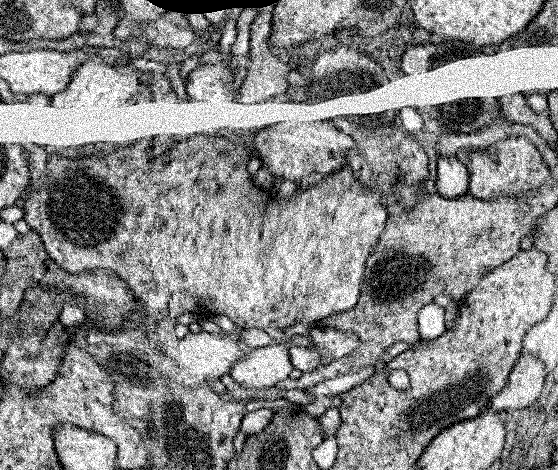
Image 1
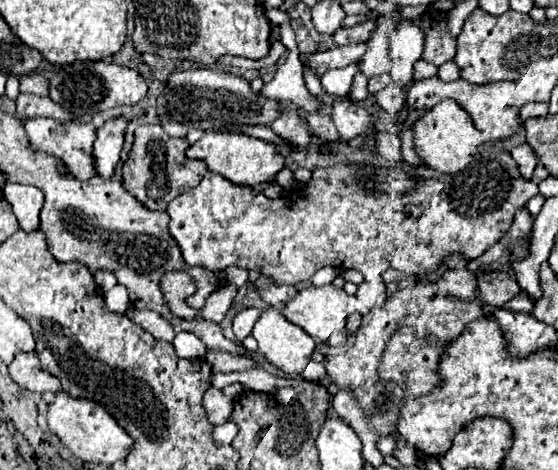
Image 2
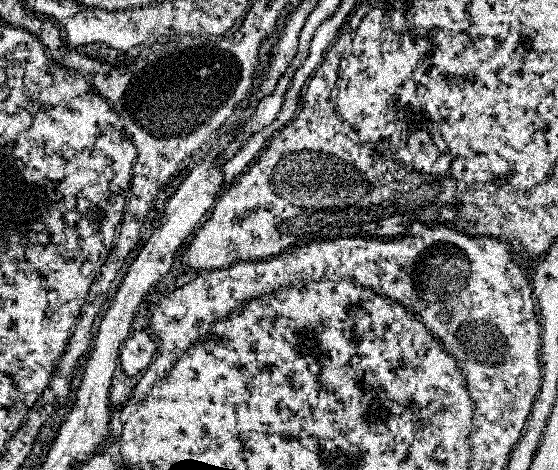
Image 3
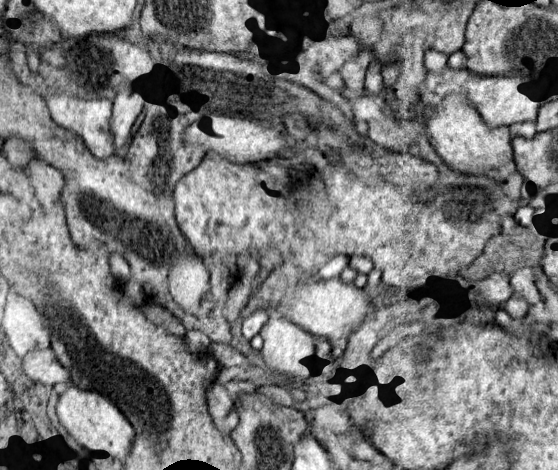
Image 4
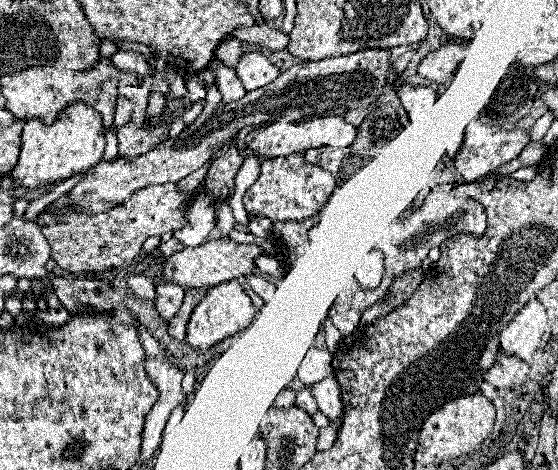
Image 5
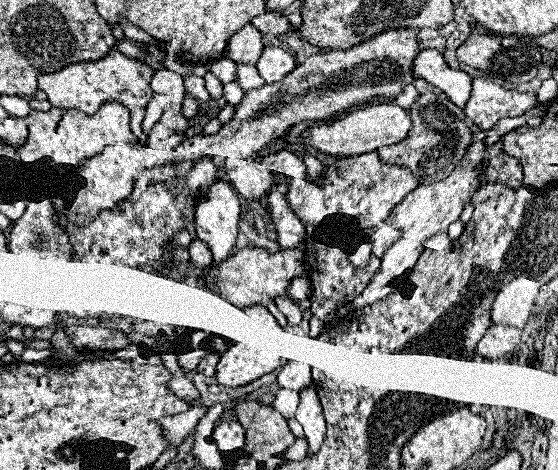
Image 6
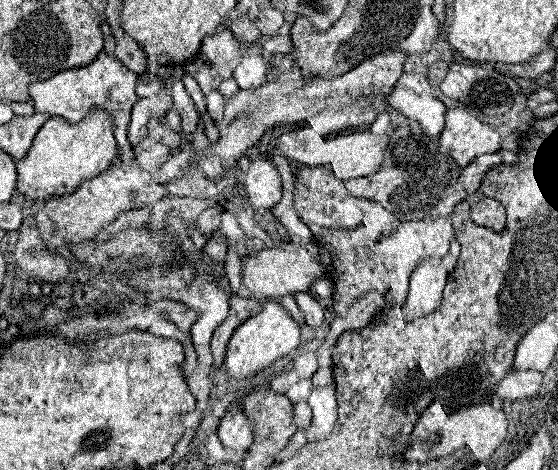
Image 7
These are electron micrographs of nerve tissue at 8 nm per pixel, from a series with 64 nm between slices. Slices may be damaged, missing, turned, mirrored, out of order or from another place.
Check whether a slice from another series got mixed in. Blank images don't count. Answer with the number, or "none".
3

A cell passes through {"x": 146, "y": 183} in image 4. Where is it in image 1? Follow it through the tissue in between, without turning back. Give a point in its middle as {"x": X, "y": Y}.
{"x": 393, "y": 162}

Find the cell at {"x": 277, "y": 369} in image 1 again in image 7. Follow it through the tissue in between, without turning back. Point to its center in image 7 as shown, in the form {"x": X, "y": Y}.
{"x": 258, "y": 343}

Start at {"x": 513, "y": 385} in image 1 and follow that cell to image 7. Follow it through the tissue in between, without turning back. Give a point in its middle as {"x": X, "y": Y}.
{"x": 520, "y": 385}

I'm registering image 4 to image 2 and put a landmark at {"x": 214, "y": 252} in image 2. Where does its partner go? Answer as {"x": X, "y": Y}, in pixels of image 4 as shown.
{"x": 223, "y": 242}

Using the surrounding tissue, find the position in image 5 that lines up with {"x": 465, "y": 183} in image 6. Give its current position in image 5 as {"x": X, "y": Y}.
{"x": 434, "y": 225}

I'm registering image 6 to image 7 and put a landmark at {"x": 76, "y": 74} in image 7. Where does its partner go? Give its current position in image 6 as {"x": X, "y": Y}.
{"x": 85, "y": 69}

